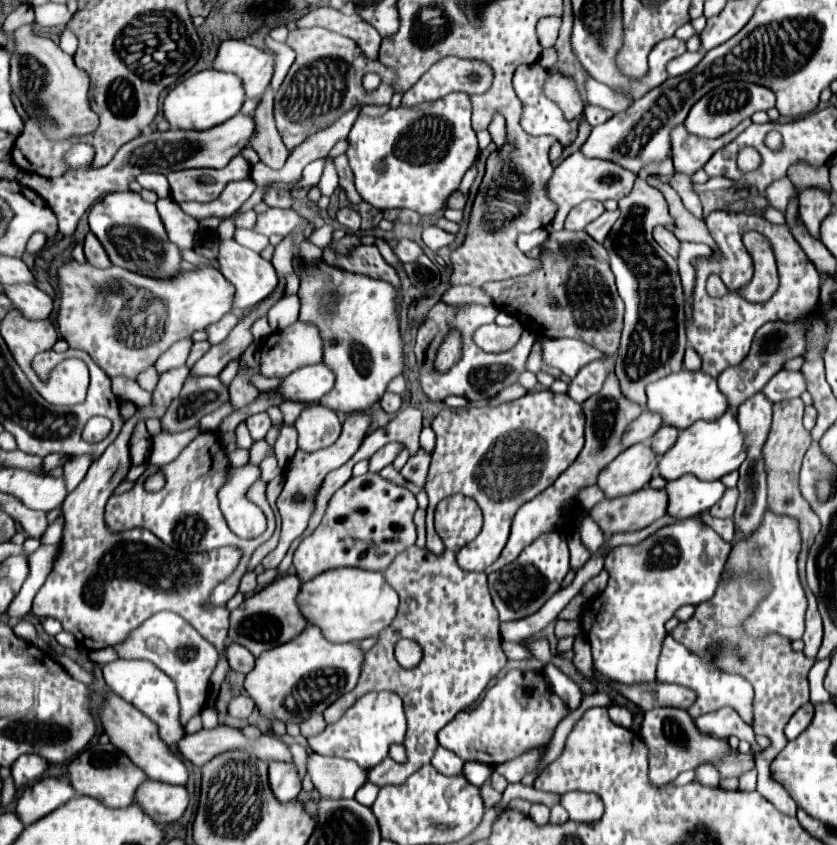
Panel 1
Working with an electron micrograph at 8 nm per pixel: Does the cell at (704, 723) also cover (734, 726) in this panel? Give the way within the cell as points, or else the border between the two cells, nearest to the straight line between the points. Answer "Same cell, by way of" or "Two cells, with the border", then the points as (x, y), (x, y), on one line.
Same cell, by way of (719, 725)

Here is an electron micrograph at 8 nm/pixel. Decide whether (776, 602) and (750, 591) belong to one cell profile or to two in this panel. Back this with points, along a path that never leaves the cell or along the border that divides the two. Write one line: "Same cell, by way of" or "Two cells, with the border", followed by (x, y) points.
Two cells, with the border (730, 573), (735, 575), (747, 574), (749, 579), (769, 579), (771, 582), (772, 591), (769, 591), (767, 598), (758, 604), (756, 611), (747, 620)

